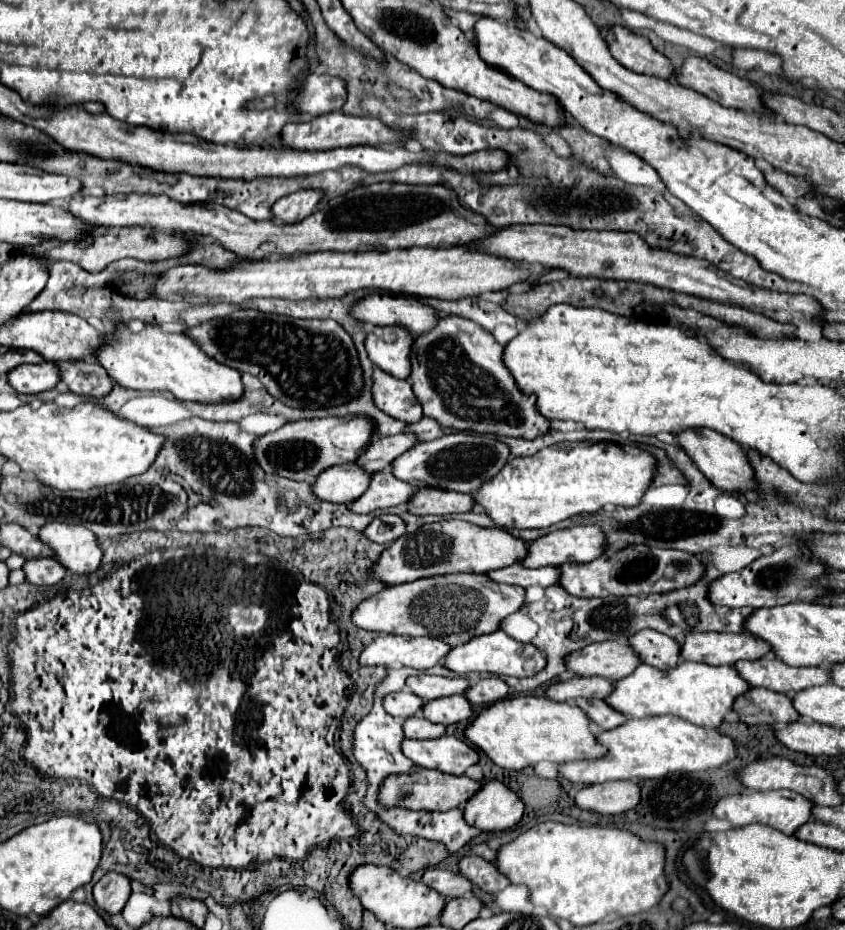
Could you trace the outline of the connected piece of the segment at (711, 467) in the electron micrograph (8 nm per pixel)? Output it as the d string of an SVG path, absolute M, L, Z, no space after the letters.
M685 429L673 437L681 445L681 449L695 461L695 465L705 473L705 477L713 481L713 485L725 491L741 491L753 485L753 469L749 469L745 451L729 437L723 437L713 429Z

